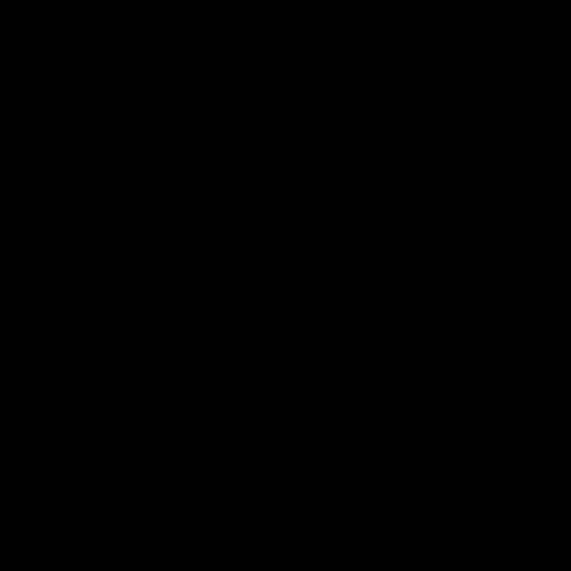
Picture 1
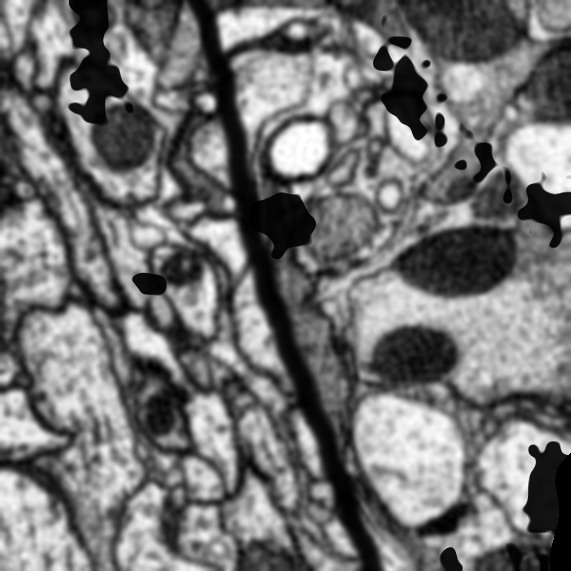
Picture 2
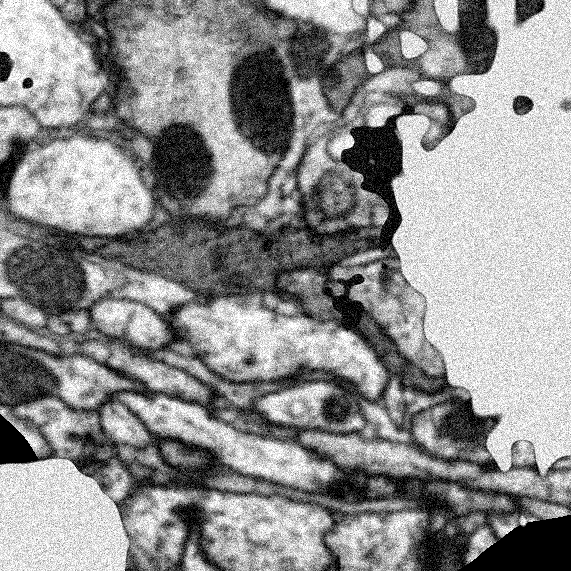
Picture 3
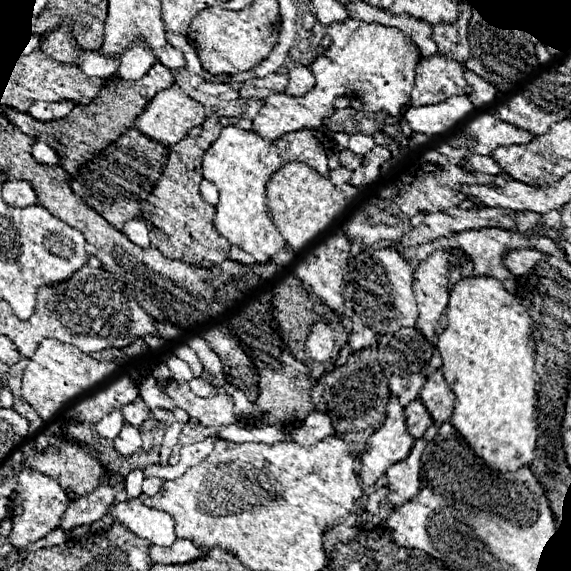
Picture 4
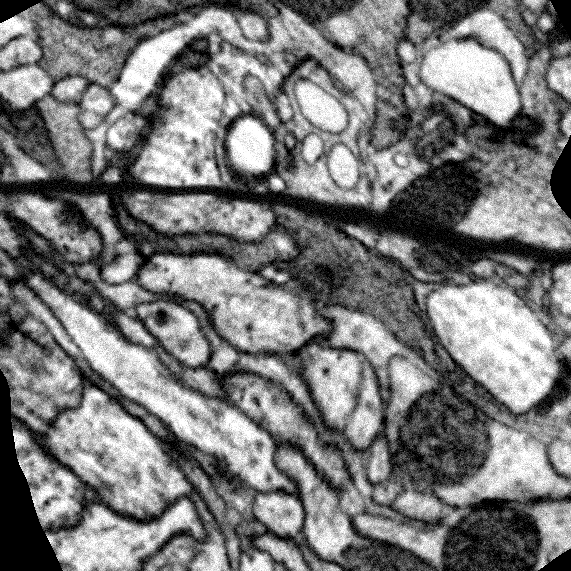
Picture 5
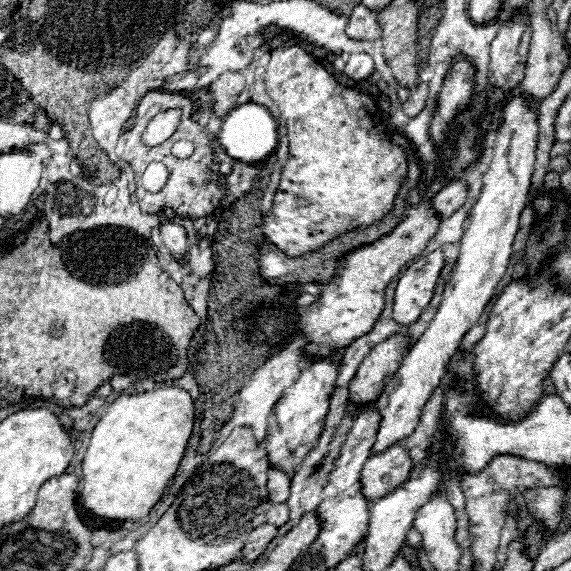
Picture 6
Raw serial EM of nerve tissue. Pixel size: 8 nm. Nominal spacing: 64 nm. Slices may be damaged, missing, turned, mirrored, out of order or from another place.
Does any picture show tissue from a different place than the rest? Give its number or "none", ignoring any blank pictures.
4

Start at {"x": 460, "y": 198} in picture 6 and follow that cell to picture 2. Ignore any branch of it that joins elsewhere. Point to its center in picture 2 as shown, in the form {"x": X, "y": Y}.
{"x": 181, "y": 211}

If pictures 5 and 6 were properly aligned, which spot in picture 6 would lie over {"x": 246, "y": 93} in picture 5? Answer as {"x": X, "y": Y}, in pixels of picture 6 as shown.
{"x": 238, "y": 88}

